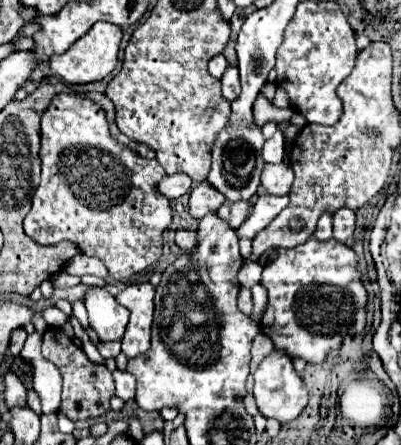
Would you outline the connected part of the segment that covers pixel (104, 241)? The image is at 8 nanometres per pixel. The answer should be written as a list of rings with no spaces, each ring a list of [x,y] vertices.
[[[59,93],[59,95],[53,97],[53,101],[49,103],[47,111],[45,111],[43,117],[41,117],[41,151],[39,151],[39,155],[41,155],[41,163],[43,163],[43,169],[41,169],[41,185],[39,185],[39,189],[37,189],[35,195],[33,195],[31,211],[29,211],[27,217],[25,217],[25,233],[27,233],[33,241],[37,241],[37,243],[41,243],[41,245],[55,245],[55,243],[59,243],[59,241],[73,241],[83,253],[99,257],[99,259],[107,265],[109,277],[113,277],[113,279],[127,279],[127,277],[131,277],[133,273],[143,271],[145,267],[149,267],[151,263],[155,263],[155,261],[161,257],[163,231],[169,227],[169,223],[171,223],[171,219],[173,219],[173,209],[171,209],[169,199],[155,191],[155,185],[165,177],[165,171],[163,171],[163,167],[159,165],[157,159],[153,159],[153,161],[143,159],[137,151],[131,151],[127,145],[123,145],[123,143],[119,143],[115,137],[111,137],[105,111],[103,111],[93,99],[79,97],[77,93]]]

